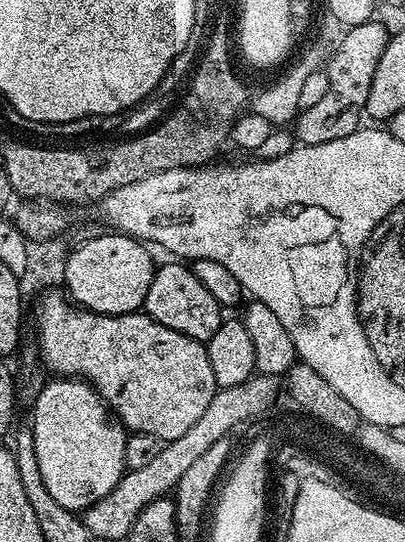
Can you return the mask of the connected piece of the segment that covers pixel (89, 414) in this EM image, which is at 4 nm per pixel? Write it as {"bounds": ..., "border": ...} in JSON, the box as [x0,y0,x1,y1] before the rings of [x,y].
{"bounds":[32,377,129,513],"border":[[[70,377],[47,381],[33,406],[32,423],[41,478],[58,504],[82,513],[113,493],[127,471],[125,441],[129,432],[91,384]]]}

